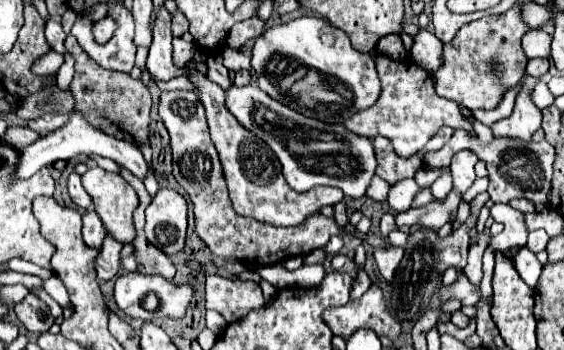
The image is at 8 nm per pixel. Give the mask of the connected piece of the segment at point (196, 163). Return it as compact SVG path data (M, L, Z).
M166 91L160 95L160 117L170 133L170 145L174 155L174 171L176 181L188 191L190 201L194 203L196 215L196 233L208 245L208 249L218 257L234 257L246 263L262 265L278 265L292 255L306 255L318 247L324 247L332 235L344 237L344 229L336 225L332 217L322 213L310 215L298 227L274 227L256 219L248 219L238 215L232 209L228 199L226 181L222 175L222 167L218 161L216 147L208 133L204 105L200 103L194 91Z

